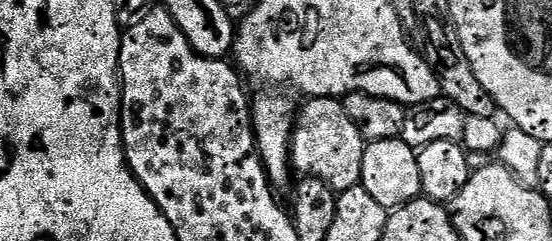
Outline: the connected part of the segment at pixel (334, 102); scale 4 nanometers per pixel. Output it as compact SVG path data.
M316 96L298 111L295 134L291 139L291 160L300 177L324 180L336 193L360 187L363 179L365 141L357 122L349 118L342 99Z

